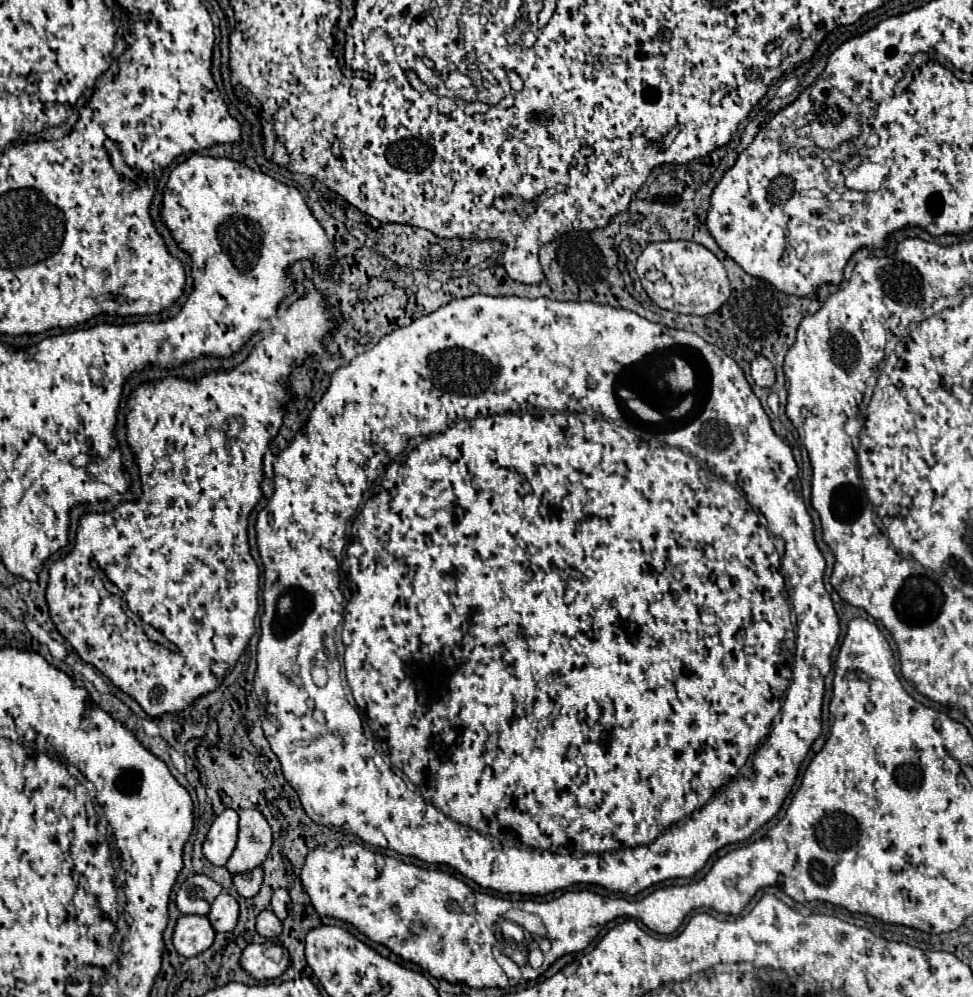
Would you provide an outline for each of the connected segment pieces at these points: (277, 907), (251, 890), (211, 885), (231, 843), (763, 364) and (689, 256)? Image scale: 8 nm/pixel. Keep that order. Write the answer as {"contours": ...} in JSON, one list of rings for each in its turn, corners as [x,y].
{"contours":[[[[276,889],[274,895],[272,895],[272,903],[270,903],[270,909],[276,913],[278,919],[286,919],[288,915],[288,903],[290,903],[290,895],[286,889]]],[[[256,867],[256,869],[240,873],[240,875],[234,875],[234,887],[246,899],[254,897],[260,891],[262,883],[264,883],[264,871],[262,871],[262,867]]],[[[194,875],[182,883],[176,893],[176,905],[180,913],[208,915],[210,903],[222,893],[222,885],[208,875]]],[[[234,809],[222,811],[212,823],[202,845],[204,857],[214,865],[226,865],[238,841],[238,813]]],[[[756,357],[752,361],[752,379],[758,387],[772,387],[776,381],[774,365],[766,357]]],[[[692,241],[650,243],[638,257],[636,273],[654,305],[690,315],[716,313],[730,297],[730,281],[724,265],[704,245]]]]}

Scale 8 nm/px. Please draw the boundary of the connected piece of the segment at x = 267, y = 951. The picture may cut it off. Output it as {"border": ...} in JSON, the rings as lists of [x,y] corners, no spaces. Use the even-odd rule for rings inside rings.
{"border":[[[266,941],[260,945],[248,945],[242,953],[240,965],[244,971],[248,971],[254,979],[258,981],[266,981],[266,979],[276,979],[280,977],[290,963],[290,955],[286,949],[282,949],[282,957],[280,959],[272,959],[272,951],[280,951],[278,943]]]}

